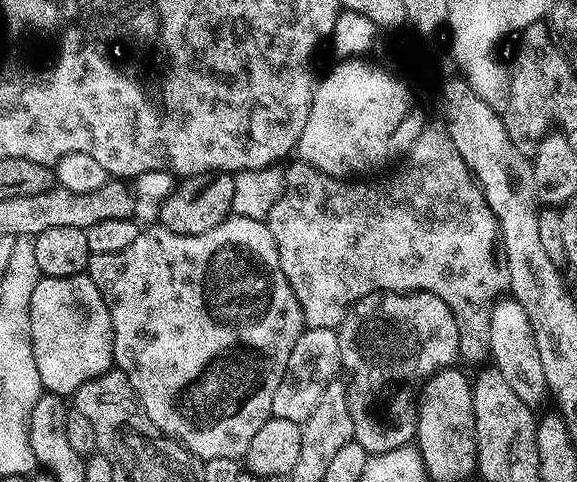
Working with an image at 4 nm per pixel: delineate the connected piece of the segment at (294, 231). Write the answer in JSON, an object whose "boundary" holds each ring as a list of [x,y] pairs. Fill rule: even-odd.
{"boundary":[[[426,124],[420,135],[415,139],[415,143],[409,148],[409,152],[404,158],[404,161],[406,160],[405,166],[398,173],[393,173],[390,177],[383,178],[382,181],[332,177],[326,173],[321,173],[314,165],[309,165],[306,161],[300,159],[294,160],[294,165],[286,164],[284,166],[285,185],[281,189],[275,207],[271,207],[267,224],[279,251],[279,267],[283,271],[283,275],[287,275],[287,283],[291,283],[291,291],[295,295],[295,299],[299,299],[299,307],[303,311],[303,319],[308,328],[337,329],[344,319],[346,311],[356,301],[372,293],[382,291],[386,293],[407,293],[410,291],[434,293],[439,295],[439,299],[443,299],[443,303],[447,303],[447,307],[451,307],[451,311],[455,315],[455,323],[459,323],[460,360],[462,362],[464,360],[481,361],[484,357],[486,360],[490,356],[489,332],[491,331],[493,302],[498,300],[498,297],[504,294],[509,287],[507,259],[504,249],[499,244],[497,220],[483,195],[483,191],[477,186],[477,180],[473,178],[473,173],[467,167],[467,163],[463,163],[463,155],[459,155],[455,143],[449,138],[448,128],[438,125]]]}

